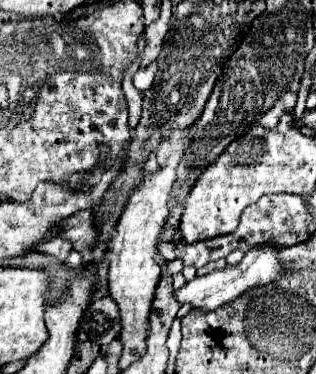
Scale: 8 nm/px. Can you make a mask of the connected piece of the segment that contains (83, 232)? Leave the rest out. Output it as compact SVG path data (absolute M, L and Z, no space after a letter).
M90 210L76 212L74 216L66 218L62 224L62 232L58 236L70 240L74 244L74 250L78 250L84 260L92 260L92 248L96 246L96 226L92 220Z

